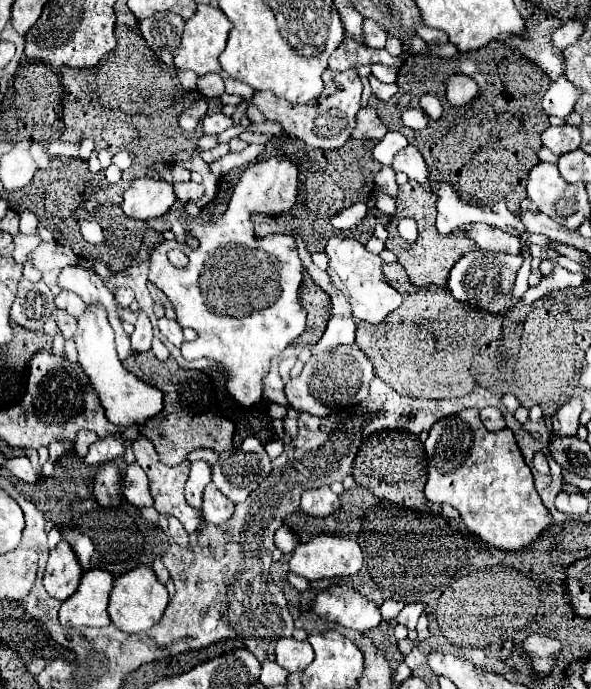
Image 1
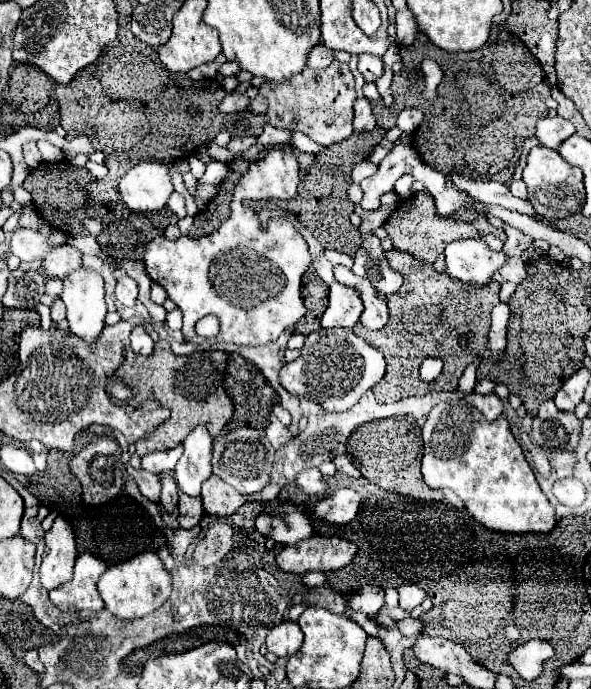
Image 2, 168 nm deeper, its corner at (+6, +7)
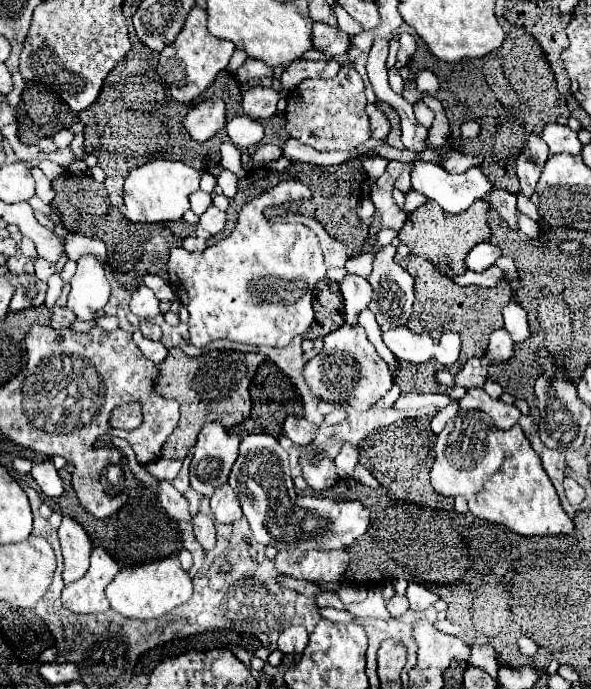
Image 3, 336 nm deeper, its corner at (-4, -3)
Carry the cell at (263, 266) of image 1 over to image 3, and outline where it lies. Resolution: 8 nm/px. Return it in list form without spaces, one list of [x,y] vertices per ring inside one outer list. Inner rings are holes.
[[[252,204],[242,208],[238,224],[228,238],[208,246],[204,252],[172,248],[166,266],[170,286],[190,310],[190,342],[198,348],[218,338],[256,346],[288,346],[294,336],[304,334],[314,322],[312,290],[322,278],[326,278],[326,266],[316,234],[304,224],[272,224],[265,216],[260,218],[260,214],[252,210]]]

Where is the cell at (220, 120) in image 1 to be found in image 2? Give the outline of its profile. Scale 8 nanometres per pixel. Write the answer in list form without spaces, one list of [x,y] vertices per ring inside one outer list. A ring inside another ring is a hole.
[[[234,92],[234,94],[228,94],[228,96],[226,96],[226,98],[220,102],[218,110],[220,110],[220,114],[234,116],[234,114],[240,114],[240,112],[244,112],[248,104],[250,104],[250,100],[248,100],[244,94],[240,94],[240,92]]]

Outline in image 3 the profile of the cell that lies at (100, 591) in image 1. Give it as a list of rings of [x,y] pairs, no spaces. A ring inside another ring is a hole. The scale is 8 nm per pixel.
[[[94,548],[90,570],[80,580],[64,586],[62,590],[64,608],[76,614],[104,612],[106,608],[110,608],[104,596],[104,588],[118,572],[120,566],[108,556],[108,552],[104,548]]]

